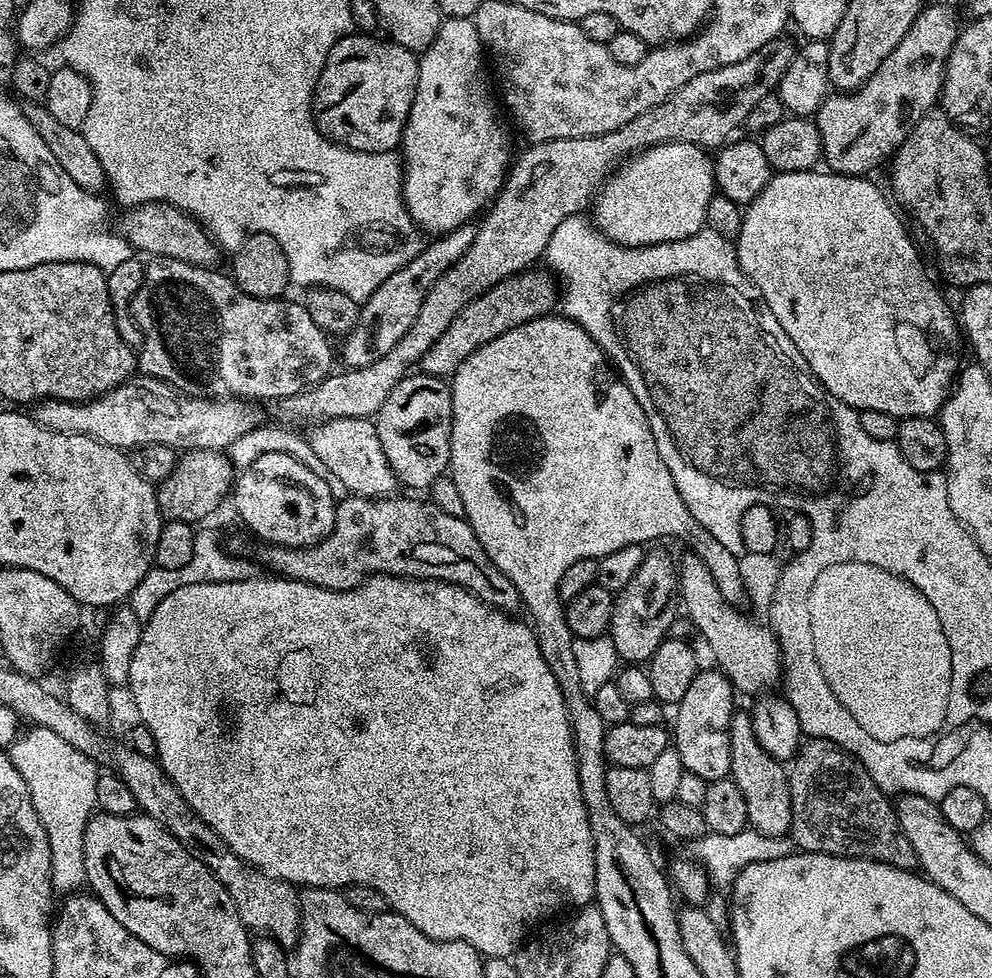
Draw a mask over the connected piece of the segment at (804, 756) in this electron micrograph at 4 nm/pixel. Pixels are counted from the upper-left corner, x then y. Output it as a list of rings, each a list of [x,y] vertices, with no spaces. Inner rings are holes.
[[[823,738],[805,739],[791,761],[788,785],[792,807],[790,840],[799,851],[877,860],[909,870],[917,867],[914,846],[896,827],[893,801],[846,749]]]

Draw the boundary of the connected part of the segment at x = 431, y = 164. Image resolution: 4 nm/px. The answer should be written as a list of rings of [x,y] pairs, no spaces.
[[[472,18],[445,19],[440,25],[435,42],[419,57],[418,86],[404,127],[404,136],[400,139],[400,148],[404,169],[404,205],[416,227],[425,233],[453,232],[458,226],[479,217],[482,210],[487,209],[496,199],[505,184],[510,169],[508,136],[504,133],[504,124],[496,113],[496,104],[488,93],[487,82],[484,81],[484,60],[486,64],[486,49],[478,38],[476,21]]]

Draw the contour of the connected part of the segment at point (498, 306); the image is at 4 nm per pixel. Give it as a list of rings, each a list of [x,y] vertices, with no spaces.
[[[525,270],[517,272],[515,276],[507,276],[490,290],[486,290],[478,298],[474,298],[463,310],[456,315],[454,322],[442,333],[442,338],[426,350],[420,359],[418,368],[425,376],[451,377],[456,367],[474,350],[478,350],[486,342],[506,334],[514,326],[522,326],[526,322],[536,320],[539,316],[547,316],[558,304],[558,280],[551,271],[536,272]]]

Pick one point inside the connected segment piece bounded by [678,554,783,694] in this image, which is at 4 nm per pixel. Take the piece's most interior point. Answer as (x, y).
(748, 655)

